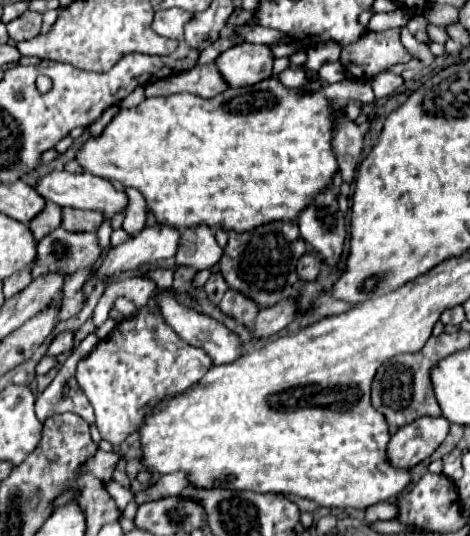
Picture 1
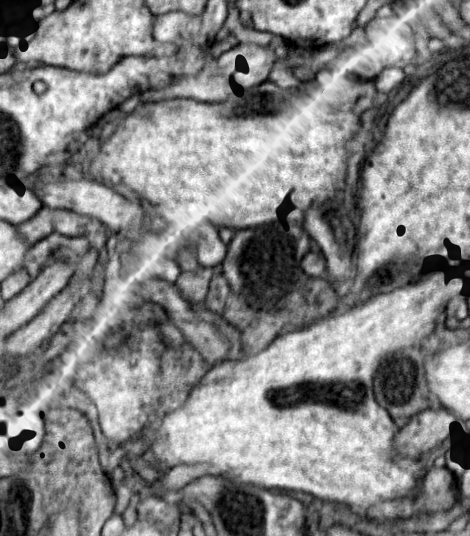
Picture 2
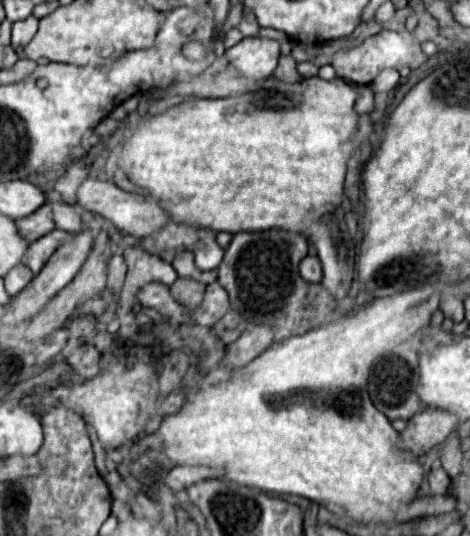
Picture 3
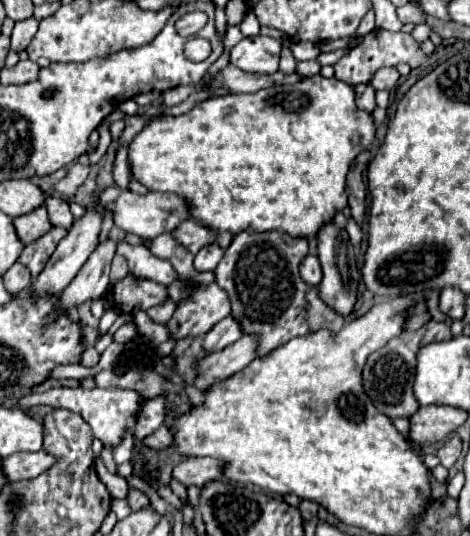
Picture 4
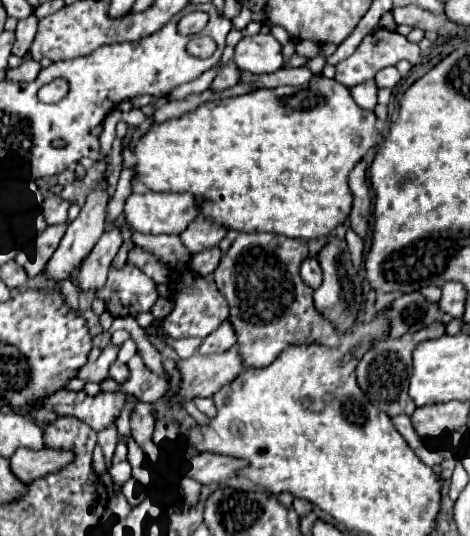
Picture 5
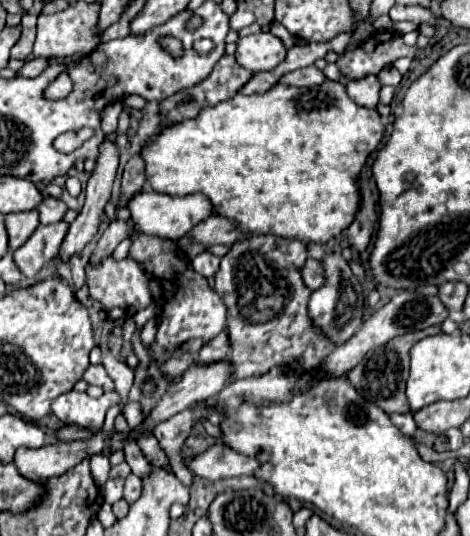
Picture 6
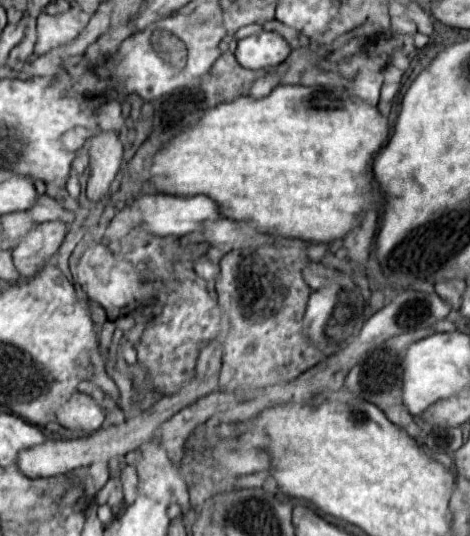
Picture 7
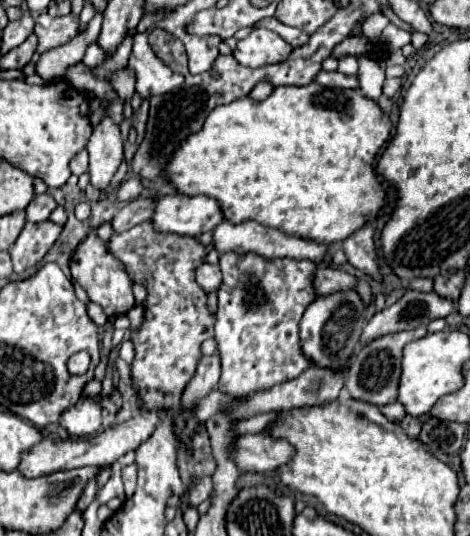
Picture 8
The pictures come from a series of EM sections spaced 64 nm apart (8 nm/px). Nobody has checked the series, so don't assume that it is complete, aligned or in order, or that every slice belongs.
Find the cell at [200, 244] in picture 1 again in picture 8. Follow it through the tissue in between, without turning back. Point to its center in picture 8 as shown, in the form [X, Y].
[209, 277]

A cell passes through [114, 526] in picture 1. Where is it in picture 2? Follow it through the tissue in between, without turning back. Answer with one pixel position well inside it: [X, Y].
[114, 526]

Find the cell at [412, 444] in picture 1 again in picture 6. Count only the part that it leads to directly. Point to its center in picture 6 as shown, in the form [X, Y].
[441, 416]

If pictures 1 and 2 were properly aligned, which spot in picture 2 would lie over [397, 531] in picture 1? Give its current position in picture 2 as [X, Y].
[400, 527]

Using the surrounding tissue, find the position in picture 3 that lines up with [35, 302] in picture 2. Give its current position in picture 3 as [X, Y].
[38, 298]

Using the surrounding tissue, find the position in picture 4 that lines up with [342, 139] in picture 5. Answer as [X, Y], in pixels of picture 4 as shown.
[342, 139]

